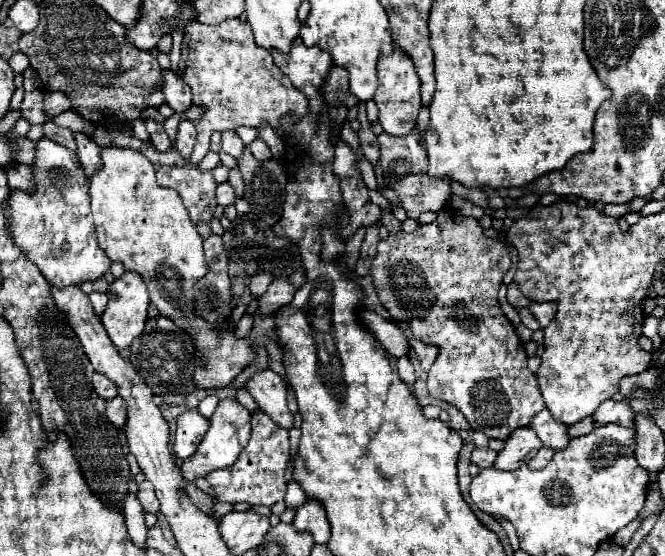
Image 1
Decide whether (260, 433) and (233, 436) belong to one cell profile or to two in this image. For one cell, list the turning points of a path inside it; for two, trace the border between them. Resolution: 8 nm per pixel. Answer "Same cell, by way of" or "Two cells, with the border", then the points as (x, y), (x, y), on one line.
Two cells, with the border (204, 478), (207, 477), (209, 472), (231, 467), (235, 460), (238, 460), (239, 454), (247, 447), (251, 437), (251, 413)

